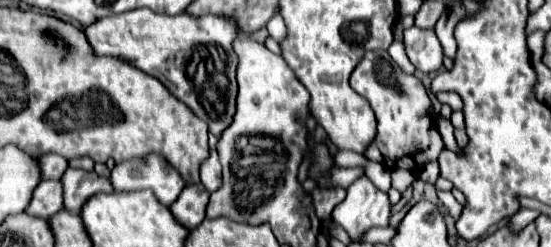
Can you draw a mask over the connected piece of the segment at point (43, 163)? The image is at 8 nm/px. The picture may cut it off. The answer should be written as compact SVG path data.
M58 155L50 157L40 157L40 169L42 169L42 179L60 179L64 175L64 169L68 167L68 161Z

